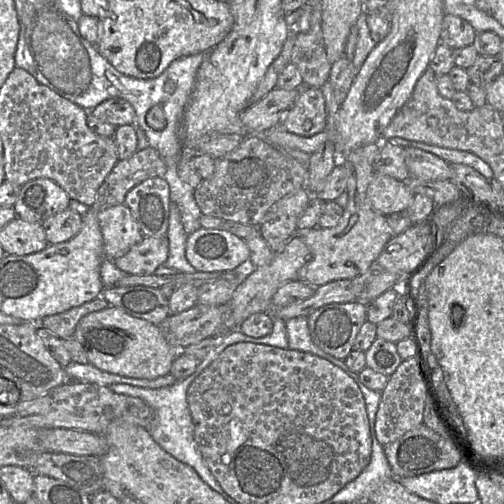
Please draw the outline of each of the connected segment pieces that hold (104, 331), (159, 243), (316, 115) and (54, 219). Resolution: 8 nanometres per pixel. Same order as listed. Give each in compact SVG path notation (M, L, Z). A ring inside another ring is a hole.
M110 305L101 311L82 317L72 338L82 345L90 364L105 372L135 379L156 379L170 374L172 364L179 354L179 349L166 341L157 325L134 318L122 309Z
M167 236L143 237L125 255L114 260L116 267L128 275L148 276L168 258Z
M302 87L293 104L285 113L280 126L282 129L304 137L312 137L326 128L325 98L319 88Z
M68 207L44 220L42 227L48 243L58 244L75 237L82 228L82 217Z

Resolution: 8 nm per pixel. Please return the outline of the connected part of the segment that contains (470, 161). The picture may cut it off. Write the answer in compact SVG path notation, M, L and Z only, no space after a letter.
M399 137L391 138L389 142L391 145L400 146L402 148L413 147L431 153L449 164L467 165L479 172L487 180L491 180L494 177L490 166L470 152L443 148L423 142L410 141Z

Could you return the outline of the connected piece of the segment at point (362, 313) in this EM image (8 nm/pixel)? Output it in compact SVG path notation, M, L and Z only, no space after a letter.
M357 302L333 303L314 311L307 317L314 344L344 361L353 350L360 328L367 321L367 307Z

